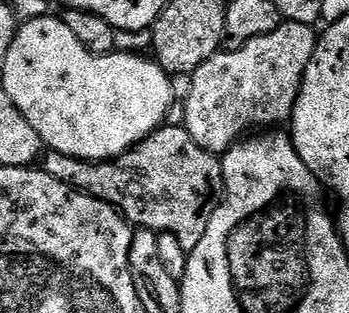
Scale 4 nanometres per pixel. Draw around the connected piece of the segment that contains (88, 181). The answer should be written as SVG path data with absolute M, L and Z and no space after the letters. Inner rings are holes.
M163 124L119 158L89 162L50 150L40 166L60 184L68 184L113 206L131 227L175 234L187 252L200 244L210 214L224 193L221 157L196 144L185 125Z

